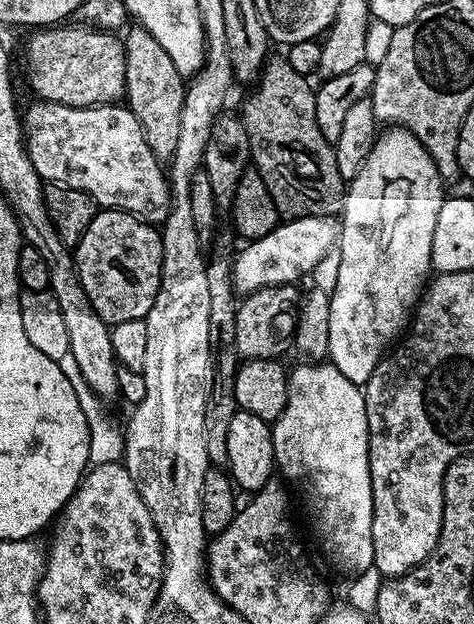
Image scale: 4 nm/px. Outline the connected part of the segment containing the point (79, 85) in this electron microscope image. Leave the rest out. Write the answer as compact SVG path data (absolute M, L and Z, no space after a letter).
M58 24L53 28L38 28L26 42L26 74L30 77L30 86L38 93L37 97L43 102L55 102L65 106L100 106L103 104L114 104L125 95L126 92L126 47L123 39L114 32L103 32L85 25L70 26L71 24Z

